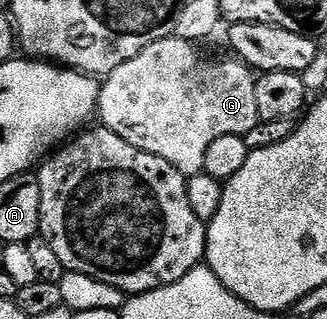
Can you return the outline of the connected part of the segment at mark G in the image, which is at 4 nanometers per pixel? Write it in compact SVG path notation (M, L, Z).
M176 34L169 36L165 40L155 42L151 46L147 46L147 50L135 54L135 58L123 62L123 66L119 66L109 76L104 77L103 83L101 84L101 97L97 103L99 120L101 116L100 123L104 125L104 127L110 128L115 134L119 134L119 138L131 142L131 146L135 146L147 154L155 154L155 158L163 158L163 162L171 162L171 166L175 166L175 170L182 172L186 178L197 176L201 172L204 172L203 158L207 158L207 150L211 147L211 142L215 142L224 136L245 137L246 134L259 123L257 111L255 110L254 73L236 58L228 58L229 60L208 60L207 57L200 56L193 48L196 47L194 47L190 41L180 40Z

